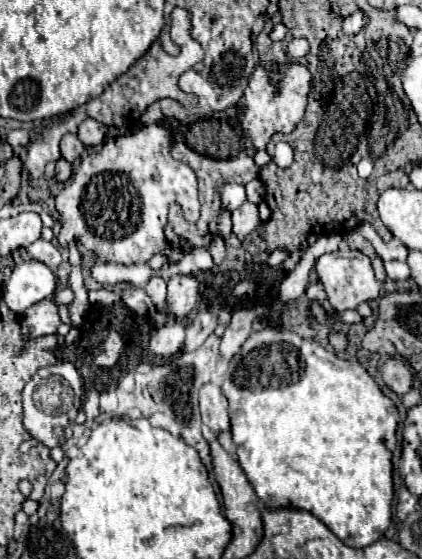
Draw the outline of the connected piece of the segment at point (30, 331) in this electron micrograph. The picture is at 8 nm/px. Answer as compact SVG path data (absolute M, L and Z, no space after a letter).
M48 296L40 300L38 304L30 306L24 316L22 316L22 334L28 338L44 336L44 334L54 334L56 328L60 326L60 316L58 316L58 306L54 302L54 296Z

